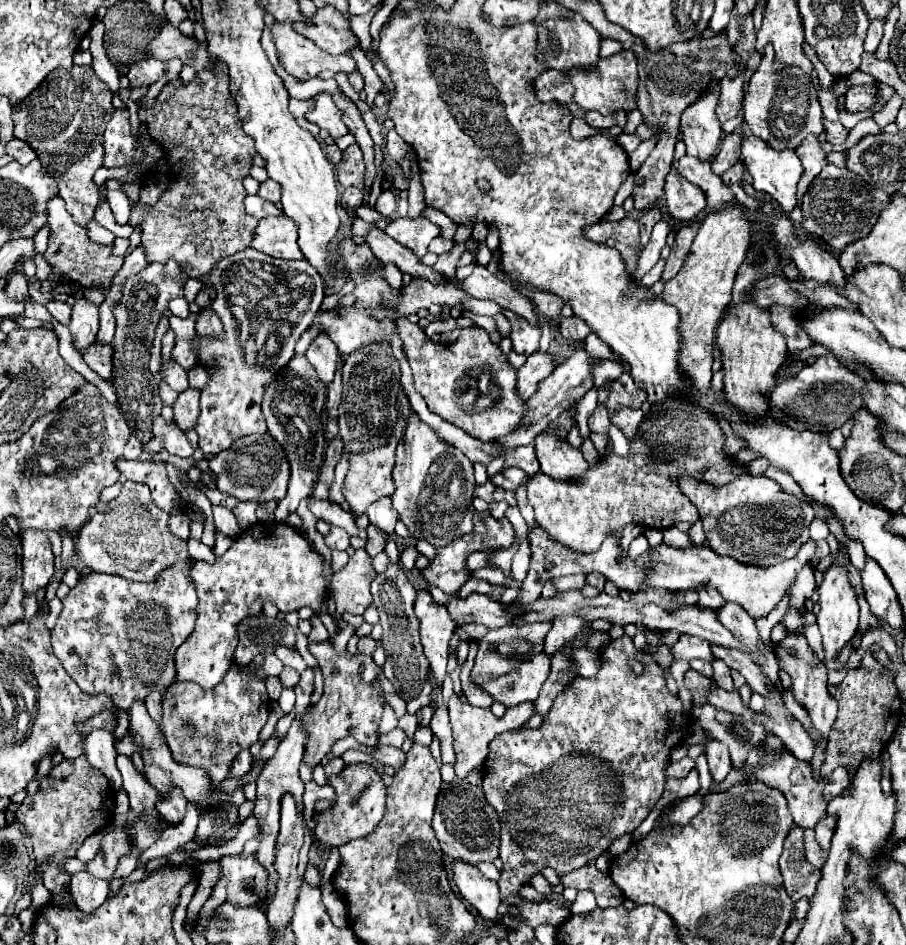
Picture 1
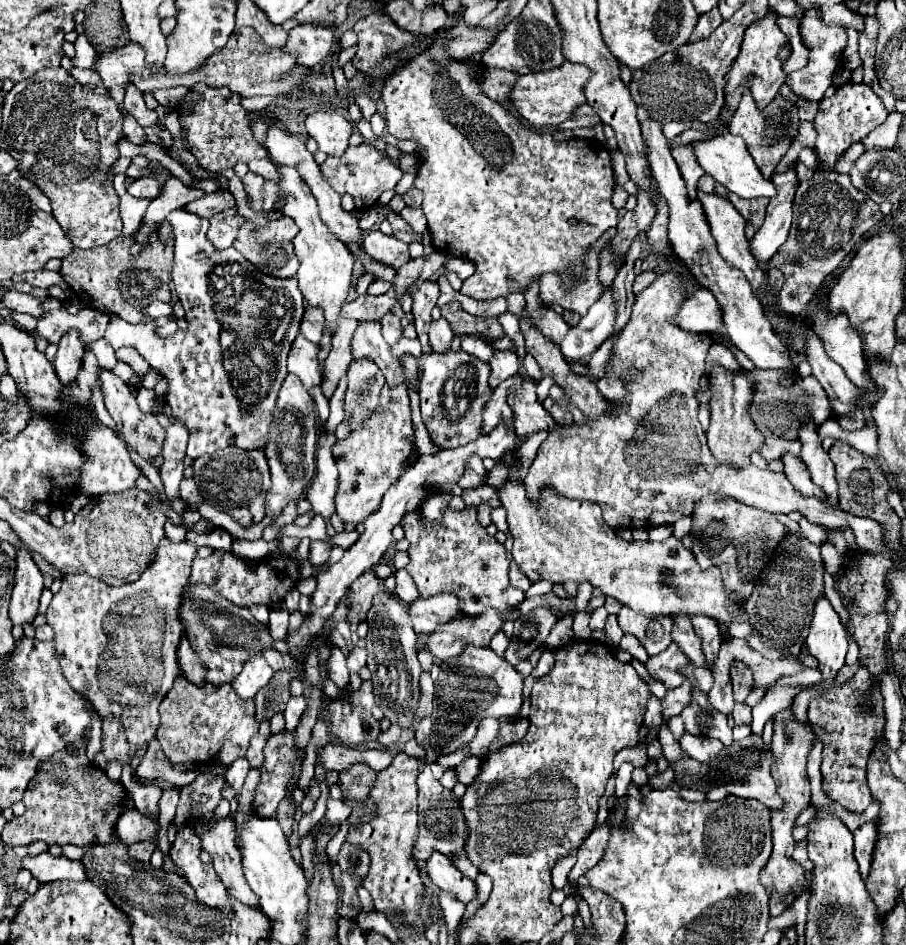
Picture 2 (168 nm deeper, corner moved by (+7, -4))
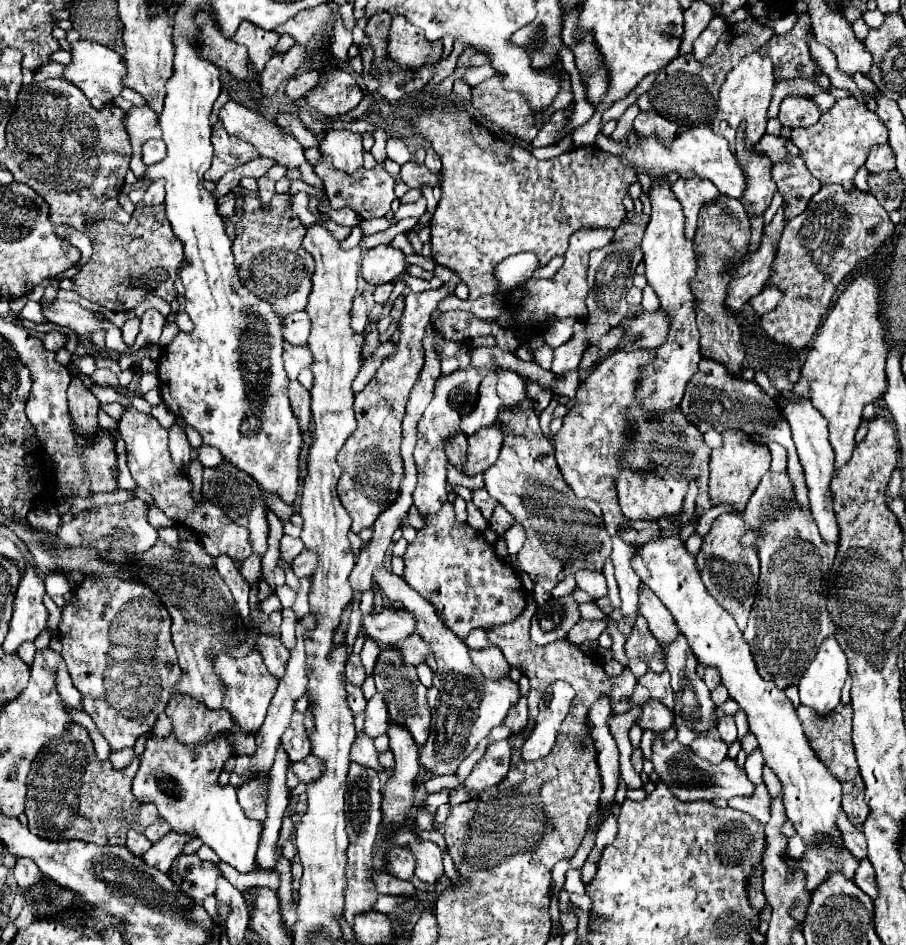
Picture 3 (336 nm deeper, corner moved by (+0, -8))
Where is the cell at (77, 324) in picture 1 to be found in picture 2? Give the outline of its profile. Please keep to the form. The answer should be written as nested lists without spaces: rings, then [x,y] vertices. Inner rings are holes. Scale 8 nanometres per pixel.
[[[69,332],[59,342],[59,352],[55,358],[55,372],[63,384],[73,384],[83,364],[83,344],[77,338],[77,332]]]

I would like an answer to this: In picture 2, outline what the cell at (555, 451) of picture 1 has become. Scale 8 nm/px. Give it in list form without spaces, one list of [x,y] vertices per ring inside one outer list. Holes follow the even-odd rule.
[[[523,378],[519,386],[511,386],[507,390],[507,404],[513,410],[513,428],[519,438],[527,438],[543,428],[549,430],[555,424],[555,420],[537,398],[531,378]]]

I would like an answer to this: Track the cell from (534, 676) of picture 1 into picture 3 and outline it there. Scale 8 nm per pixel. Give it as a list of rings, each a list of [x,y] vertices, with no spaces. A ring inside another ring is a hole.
[[[380,568],[374,572],[374,580],[390,602],[400,600],[404,604],[404,610],[416,616],[418,620],[416,632],[426,642],[432,644],[432,652],[438,662],[434,686],[440,688],[440,694],[432,710],[430,738],[420,748],[420,766],[424,770],[442,776],[454,774],[458,764],[470,756],[470,752],[478,746],[478,742],[486,738],[494,726],[504,722],[510,708],[516,706],[516,702],[520,700],[520,686],[510,676],[500,676],[500,680],[484,680],[484,674],[476,668],[476,664],[472,664],[470,648],[452,630],[444,628],[432,604],[428,604],[428,600],[424,600],[418,592],[414,592],[414,588],[410,588],[402,576],[396,576],[394,572]]]

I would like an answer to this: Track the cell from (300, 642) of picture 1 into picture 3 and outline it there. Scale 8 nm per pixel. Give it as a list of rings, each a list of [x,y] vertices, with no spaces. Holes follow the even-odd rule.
[[[286,608],[286,610],[282,610],[282,626],[280,626],[280,640],[282,640],[282,644],[288,648],[288,650],[292,650],[292,646],[296,644],[296,614],[294,614],[294,610],[290,610],[290,608]]]

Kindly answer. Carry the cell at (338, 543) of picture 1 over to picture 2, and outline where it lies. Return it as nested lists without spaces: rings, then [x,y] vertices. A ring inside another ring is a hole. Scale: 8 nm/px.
[[[311,542],[309,544],[309,562],[319,566],[319,564],[325,564],[329,560],[329,552],[331,552],[331,544],[329,542]]]

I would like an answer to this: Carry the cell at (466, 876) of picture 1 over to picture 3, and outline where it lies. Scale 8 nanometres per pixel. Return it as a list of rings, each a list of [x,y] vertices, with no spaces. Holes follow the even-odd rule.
[[[398,828],[390,836],[392,844],[408,846],[416,856],[416,876],[426,884],[438,884],[444,876],[444,864],[442,864],[442,852],[440,848],[430,840],[420,840],[412,830]]]

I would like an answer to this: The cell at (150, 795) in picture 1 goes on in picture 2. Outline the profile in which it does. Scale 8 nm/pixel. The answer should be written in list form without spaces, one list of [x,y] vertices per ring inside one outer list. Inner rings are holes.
[[[127,810],[121,814],[115,832],[123,840],[123,844],[131,846],[137,842],[151,840],[153,836],[157,836],[157,830],[159,830],[157,820],[141,814],[139,810]]]

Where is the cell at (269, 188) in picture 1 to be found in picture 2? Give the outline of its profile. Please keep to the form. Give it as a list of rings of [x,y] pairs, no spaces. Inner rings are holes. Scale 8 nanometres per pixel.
[[[247,172],[247,176],[243,178],[243,186],[245,186],[245,192],[251,196],[251,208],[255,212],[261,210],[261,186],[263,186],[263,178],[259,174],[253,174],[253,172]]]

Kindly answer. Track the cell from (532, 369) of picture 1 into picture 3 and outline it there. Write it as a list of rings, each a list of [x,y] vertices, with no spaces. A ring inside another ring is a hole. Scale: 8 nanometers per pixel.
[[[494,420],[492,424],[488,424],[488,428],[480,428],[476,436],[470,436],[466,474],[474,476],[478,472],[484,472],[484,468],[492,466],[500,452],[502,442],[504,442],[504,428],[500,428],[500,420]]]

